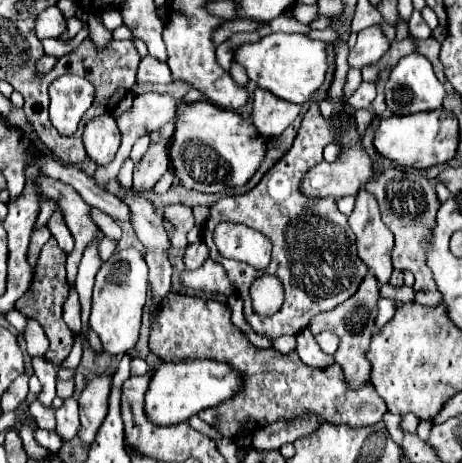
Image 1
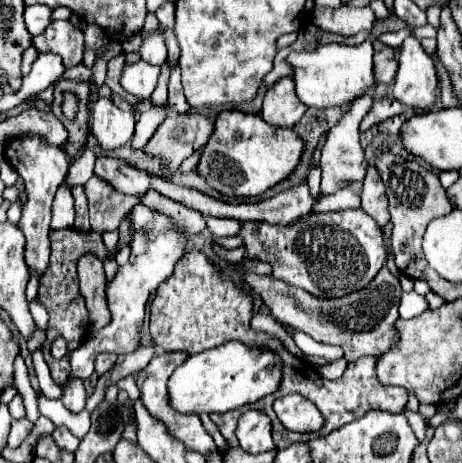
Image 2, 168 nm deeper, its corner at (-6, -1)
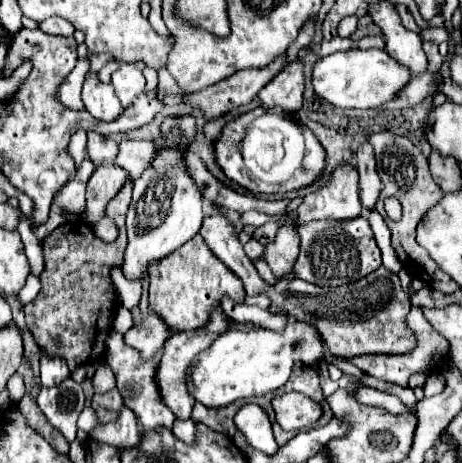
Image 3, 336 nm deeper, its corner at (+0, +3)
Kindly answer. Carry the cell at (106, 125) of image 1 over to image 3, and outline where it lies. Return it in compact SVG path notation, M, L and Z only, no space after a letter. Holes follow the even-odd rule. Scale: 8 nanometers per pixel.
M86 74L82 100L86 110L100 122L112 122L122 114L122 106L114 96L114 88L110 84L102 84L94 74Z

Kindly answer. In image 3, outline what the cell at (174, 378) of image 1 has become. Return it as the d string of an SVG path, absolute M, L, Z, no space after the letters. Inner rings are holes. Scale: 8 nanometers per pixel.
M288 320L284 332L274 330L228 330L206 352L200 352L196 364L190 368L186 386L190 396L196 402L202 402L208 408L222 408L240 398L264 396L282 388L292 372L294 362L312 364L322 358L322 340L310 324Z

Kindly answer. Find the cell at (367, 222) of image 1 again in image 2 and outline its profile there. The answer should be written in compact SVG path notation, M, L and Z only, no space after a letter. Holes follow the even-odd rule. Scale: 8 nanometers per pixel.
M374 164L368 166L366 178L364 178L364 186L360 192L362 198L362 210L372 216L378 226L382 228L386 222L390 222L390 214L388 214L388 198L386 198L386 188L382 184L382 178L376 170Z

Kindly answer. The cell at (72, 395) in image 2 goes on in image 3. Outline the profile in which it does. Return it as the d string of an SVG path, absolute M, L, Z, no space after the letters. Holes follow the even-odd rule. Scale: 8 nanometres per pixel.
M40 356L40 380L44 388L54 388L70 378L70 370L62 358Z

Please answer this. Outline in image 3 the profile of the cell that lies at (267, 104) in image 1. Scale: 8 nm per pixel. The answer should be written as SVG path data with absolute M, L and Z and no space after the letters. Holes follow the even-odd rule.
M290 62L270 84L266 84L258 98L264 108L280 106L284 112L296 112L302 106L302 92L304 92L304 74L302 62Z

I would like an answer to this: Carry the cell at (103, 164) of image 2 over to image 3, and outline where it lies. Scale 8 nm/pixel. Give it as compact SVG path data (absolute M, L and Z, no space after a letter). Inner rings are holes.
M88 132L88 158L96 164L102 166L106 162L114 164L118 156L118 144L96 134L96 132Z

